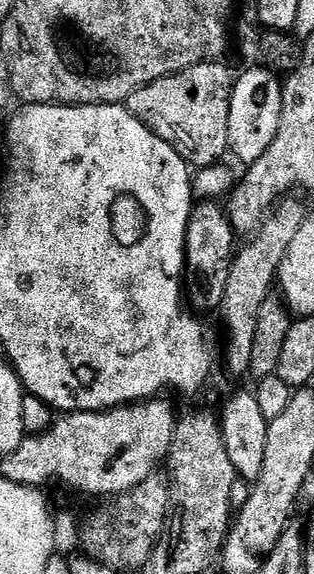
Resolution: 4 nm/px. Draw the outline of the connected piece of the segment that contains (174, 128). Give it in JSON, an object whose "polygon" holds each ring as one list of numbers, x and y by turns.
{"polygon":[[212,60,198,63,180,73,166,75,140,90,134,91,126,102,126,107,146,127,150,127,182,159,187,161,189,166,203,167,217,164,220,157,230,149,230,107,232,106,232,86,234,84,234,73,224,66,223,60]]}

